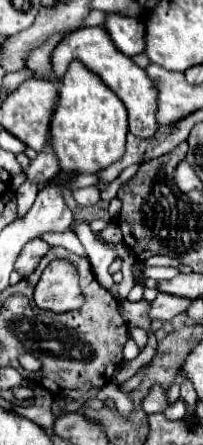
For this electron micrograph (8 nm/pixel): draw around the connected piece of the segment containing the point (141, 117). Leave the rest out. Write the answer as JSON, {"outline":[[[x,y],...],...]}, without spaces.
{"outline":[[[95,26],[95,28],[81,28],[77,32],[71,32],[55,50],[51,56],[51,64],[55,74],[61,78],[71,62],[71,58],[79,58],[89,70],[93,70],[97,76],[101,76],[101,80],[123,100],[127,112],[129,112],[129,132],[135,134],[137,138],[151,138],[157,130],[157,118],[155,118],[155,110],[157,110],[157,90],[155,84],[151,82],[151,78],[147,78],[147,72],[141,70],[129,56],[125,56],[123,52],[115,50],[115,44],[111,42],[105,26]]]}

